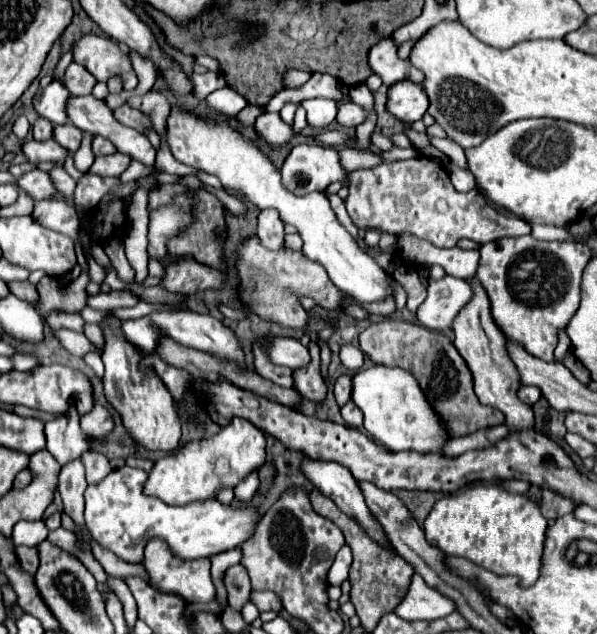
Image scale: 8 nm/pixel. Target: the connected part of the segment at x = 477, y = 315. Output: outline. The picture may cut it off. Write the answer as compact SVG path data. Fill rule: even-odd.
M476 277L468 279L468 281L474 287L474 299L454 319L454 327L452 327L454 335L456 335L454 347L458 349L458 353L468 363L468 369L472 371L474 391L476 391L478 401L482 405L490 405L490 407L502 411L504 417L506 417L504 425L508 427L510 433L522 433L522 431L534 427L534 411L532 411L530 405L522 403L516 395L516 391L520 387L520 377L518 377L516 367L506 357L504 335L494 325L494 321L490 317L490 301L486 297L486 291L482 289L482 285L478 283Z

